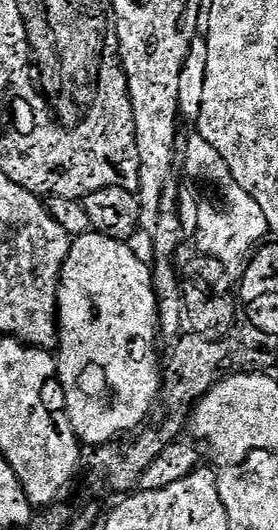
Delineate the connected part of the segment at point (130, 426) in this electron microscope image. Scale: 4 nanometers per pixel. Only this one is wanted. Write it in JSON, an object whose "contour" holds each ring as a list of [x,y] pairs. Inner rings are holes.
{"contour":[[[99,232],[79,233],[71,240],[70,250],[62,263],[62,276],[58,278],[58,343],[56,346],[58,382],[62,384],[62,394],[66,400],[66,415],[72,423],[79,442],[85,444],[87,441],[90,445],[106,445],[121,433],[133,434],[151,416],[160,397],[160,365],[158,369],[157,359],[150,357],[154,353],[154,336],[159,336],[160,333],[158,295],[154,291],[151,266],[147,262],[145,265],[129,247],[127,242],[117,241],[116,238],[106,237]]]}

